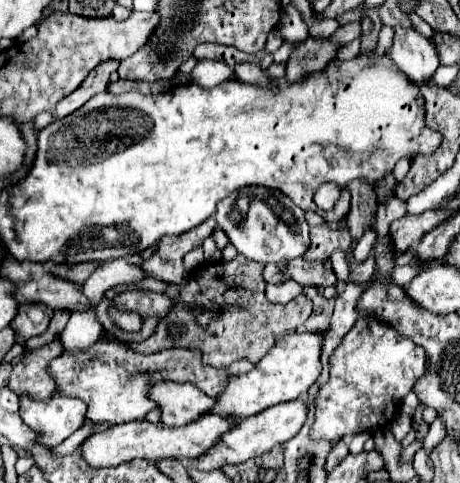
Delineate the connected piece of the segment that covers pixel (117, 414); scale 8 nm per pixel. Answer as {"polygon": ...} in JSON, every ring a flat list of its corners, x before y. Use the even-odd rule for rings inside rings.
{"polygon":[[98,339,88,349,72,349,64,351,56,357,48,371,56,379,58,393,68,397,78,397,88,405,86,419,92,423,126,423,134,419,144,419,148,411,156,409,154,401,150,399,150,387,160,381,174,381,174,383,192,383,200,391,210,397,218,397,218,391,226,387,230,375,242,375,250,371,254,365,244,359,242,363,232,363,228,369,214,369,202,363,202,351,190,351,186,347,170,347,156,351,154,355,142,355,132,351,120,341,114,339]]}

